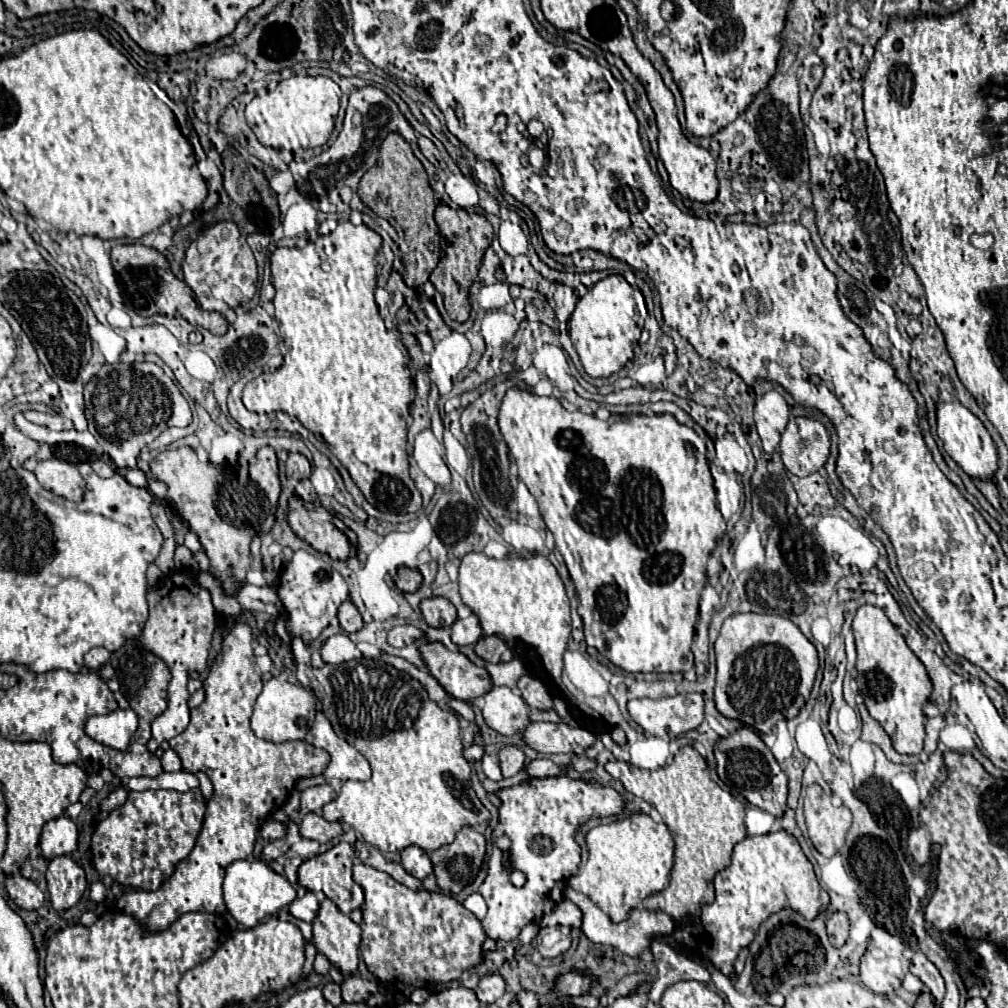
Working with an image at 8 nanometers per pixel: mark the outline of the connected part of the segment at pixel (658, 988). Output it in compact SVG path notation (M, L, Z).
M652 942L652 954L654 954L654 960L656 960L656 966L658 966L658 980L652 984L652 990L650 990L648 998L654 1000L656 1004L660 1002L662 992L668 986L672 986L680 980L710 982L710 974L708 974L706 968L688 960L684 954L674 952L666 944Z

